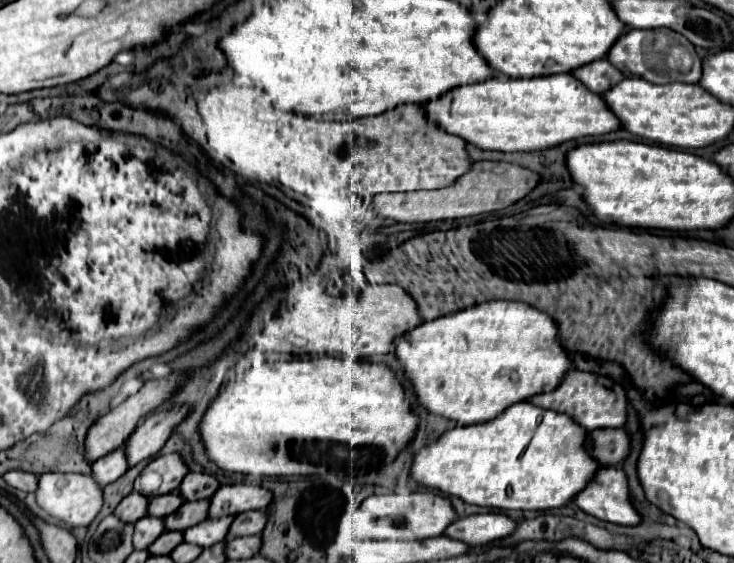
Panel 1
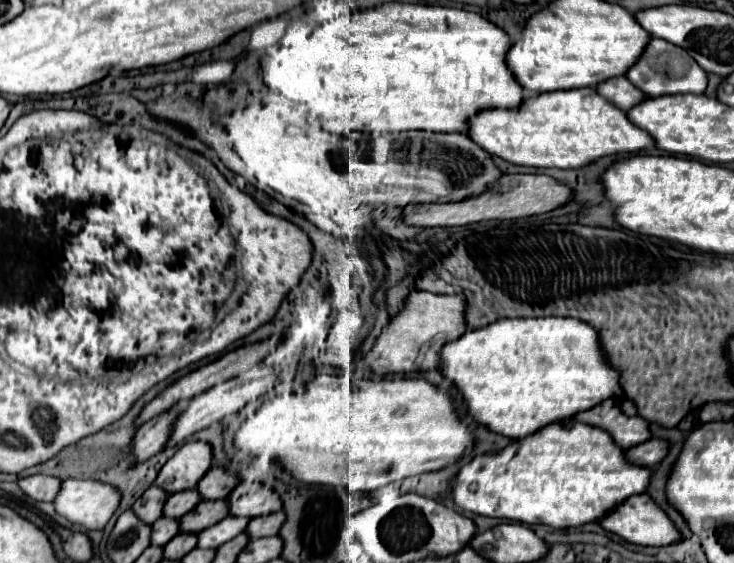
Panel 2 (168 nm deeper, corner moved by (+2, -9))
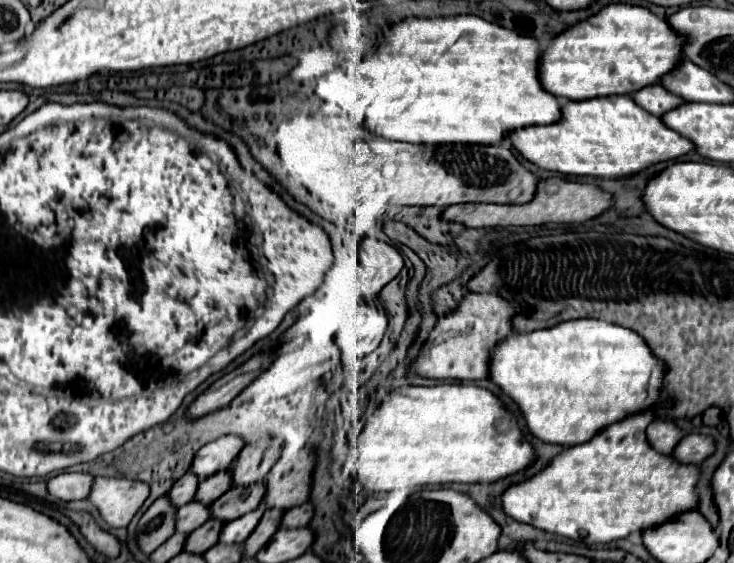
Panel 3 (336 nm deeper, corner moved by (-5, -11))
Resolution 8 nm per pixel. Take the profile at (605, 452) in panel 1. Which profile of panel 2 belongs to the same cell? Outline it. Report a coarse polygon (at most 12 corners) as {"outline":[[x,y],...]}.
{"outline":[[651,438],[627,458],[639,466],[655,466],[669,452],[669,442]]}

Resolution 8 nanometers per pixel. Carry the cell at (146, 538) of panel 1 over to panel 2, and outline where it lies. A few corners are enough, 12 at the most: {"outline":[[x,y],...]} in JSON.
{"outline":[[161,516],[153,524],[151,544],[165,546],[179,534],[179,520]]}

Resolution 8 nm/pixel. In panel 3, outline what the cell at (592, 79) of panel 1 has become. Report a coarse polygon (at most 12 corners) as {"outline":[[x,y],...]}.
{"outline":[[658,84],[644,86],[632,100],[654,116],[682,104]]}

